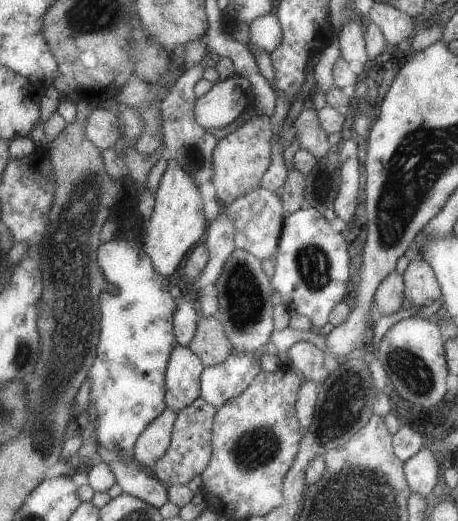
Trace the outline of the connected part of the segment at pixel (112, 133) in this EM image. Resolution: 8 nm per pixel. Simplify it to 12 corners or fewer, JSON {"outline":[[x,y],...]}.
{"outline":[[94,109],[84,135],[101,151],[119,137],[114,114]]}

